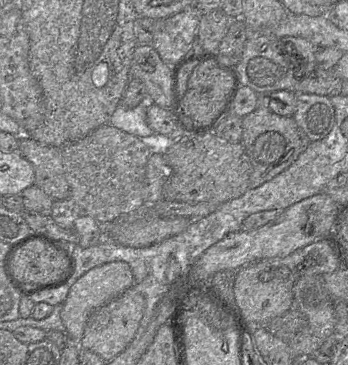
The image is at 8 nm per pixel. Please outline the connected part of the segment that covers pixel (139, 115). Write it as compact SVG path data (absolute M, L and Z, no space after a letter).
M147 102L140 103L134 108L119 104L109 119L109 123L138 138L147 137L154 133L146 121Z

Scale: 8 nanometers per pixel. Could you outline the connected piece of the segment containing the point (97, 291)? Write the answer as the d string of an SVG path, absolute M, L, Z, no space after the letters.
M123 261L110 262L94 267L82 275L70 287L60 313L69 341L73 344L80 345L90 315L132 286L134 286L132 270L130 266Z

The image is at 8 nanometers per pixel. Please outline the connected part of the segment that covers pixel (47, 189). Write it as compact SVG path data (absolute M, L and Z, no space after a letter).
M21 137L19 153L32 164L35 185L54 201L70 197L60 148L40 144L29 137Z

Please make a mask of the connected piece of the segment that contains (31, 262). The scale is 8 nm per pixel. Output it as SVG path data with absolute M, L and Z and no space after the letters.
M39 240L7 250L5 270L18 284L39 284L57 280L67 269L65 254Z

